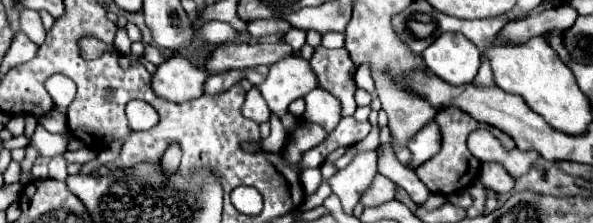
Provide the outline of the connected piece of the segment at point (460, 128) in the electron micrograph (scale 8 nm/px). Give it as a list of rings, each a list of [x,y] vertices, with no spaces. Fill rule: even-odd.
[[[444,108],[444,110],[438,112],[435,120],[440,126],[440,132],[442,132],[442,150],[440,150],[434,158],[430,158],[428,162],[424,162],[424,164],[420,164],[420,166],[416,168],[418,178],[428,186],[428,190],[430,190],[432,194],[448,196],[448,194],[452,194],[452,192],[458,192],[462,186],[468,188],[468,186],[478,178],[478,170],[480,170],[480,164],[482,164],[482,162],[480,162],[478,158],[474,158],[474,156],[468,152],[468,148],[466,148],[466,138],[468,138],[468,134],[470,134],[472,130],[476,130],[476,128],[488,128],[488,130],[492,130],[492,134],[502,142],[502,146],[504,146],[506,150],[514,150],[514,148],[516,148],[514,140],[512,140],[508,134],[504,134],[502,130],[498,130],[498,128],[494,128],[494,126],[488,126],[488,124],[484,124],[484,122],[472,120],[472,116],[470,116],[470,114],[464,114],[460,108]]]

